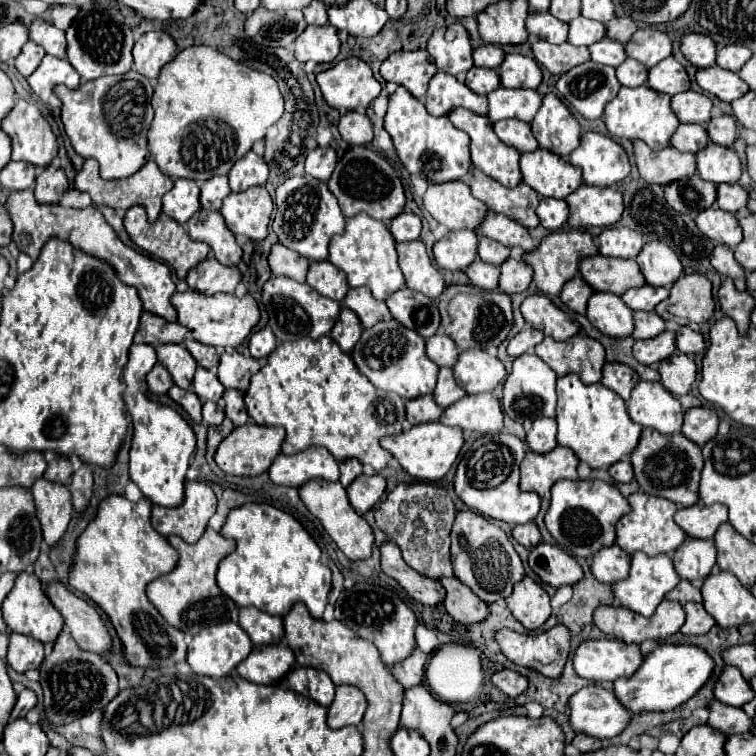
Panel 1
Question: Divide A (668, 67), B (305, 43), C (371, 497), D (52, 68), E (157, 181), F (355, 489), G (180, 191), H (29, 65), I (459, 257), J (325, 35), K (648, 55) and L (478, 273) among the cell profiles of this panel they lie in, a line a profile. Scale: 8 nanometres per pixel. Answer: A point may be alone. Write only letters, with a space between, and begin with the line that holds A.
A
B J
C F
D
E
G
H
I
K
L

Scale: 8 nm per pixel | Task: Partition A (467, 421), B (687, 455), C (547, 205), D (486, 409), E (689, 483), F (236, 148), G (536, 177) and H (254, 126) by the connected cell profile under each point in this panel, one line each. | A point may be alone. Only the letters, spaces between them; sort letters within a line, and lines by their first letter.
A D
B E
C
F H
G

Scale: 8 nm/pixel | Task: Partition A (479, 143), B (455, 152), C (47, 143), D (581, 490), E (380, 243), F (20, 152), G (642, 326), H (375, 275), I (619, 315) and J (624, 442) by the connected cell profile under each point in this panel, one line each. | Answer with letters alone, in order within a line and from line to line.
A
B
C F
D
E H
G
I
J

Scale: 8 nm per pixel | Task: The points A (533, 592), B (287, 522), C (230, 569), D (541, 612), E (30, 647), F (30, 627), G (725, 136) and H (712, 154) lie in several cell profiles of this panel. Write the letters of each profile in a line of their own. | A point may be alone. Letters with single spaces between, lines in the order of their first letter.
A D
B C
E
F
G
H

